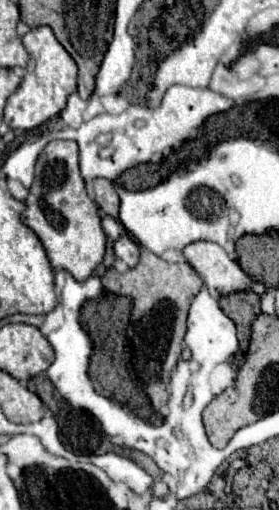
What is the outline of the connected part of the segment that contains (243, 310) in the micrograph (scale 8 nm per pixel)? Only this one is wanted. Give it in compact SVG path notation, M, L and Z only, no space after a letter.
M234 292L228 296L220 298L220 306L224 314L234 320L238 328L238 340L240 340L240 350L236 354L238 360L242 360L248 342L250 342L250 326L260 314L260 296L256 292Z

